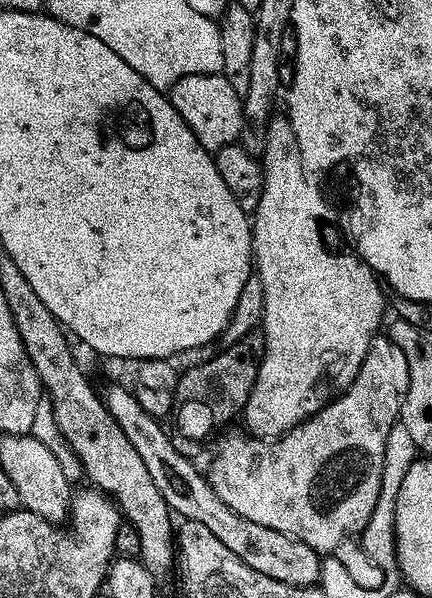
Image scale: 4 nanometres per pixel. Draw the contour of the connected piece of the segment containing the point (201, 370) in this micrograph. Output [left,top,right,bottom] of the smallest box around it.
[177,330,265,425]

